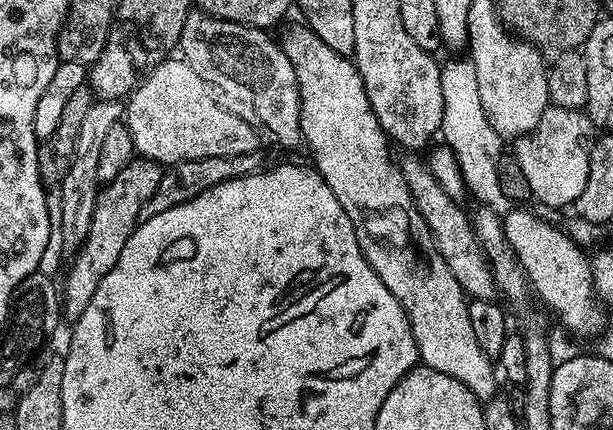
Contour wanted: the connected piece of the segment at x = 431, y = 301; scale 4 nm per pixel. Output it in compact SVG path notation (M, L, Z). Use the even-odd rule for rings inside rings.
M305 23L288 26L282 37L280 36L280 44L296 71L298 94L302 96L300 131L305 148L314 152L313 168L317 169L324 183L332 187L332 195L340 199L340 207L344 207L348 219L352 219L358 233L358 246L362 249L366 262L370 264L372 271L376 271L376 275L380 275L380 283L384 283L384 287L388 287L388 291L392 291L392 295L396 295L396 299L404 307L416 339L421 364L427 369L458 379L472 391L475 398L487 402L498 391L495 364L482 353L479 340L476 339L468 314L470 301L466 290L462 288L456 275L452 275L448 263L444 263L444 255L440 255L428 231L428 223L424 223L420 211L416 211L416 203L408 191L408 183L396 164L396 157L394 161L390 154L392 141L380 127L368 103L360 71L350 57L332 51L332 47L328 47L328 43L324 43L324 39L320 39L320 35L316 35Z

